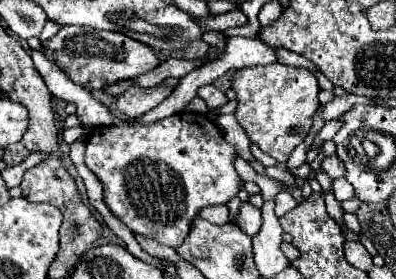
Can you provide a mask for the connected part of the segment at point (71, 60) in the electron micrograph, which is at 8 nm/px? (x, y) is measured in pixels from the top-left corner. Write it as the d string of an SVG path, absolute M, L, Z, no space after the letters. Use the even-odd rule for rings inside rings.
M65 25L55 37L41 41L41 47L43 55L83 89L105 89L121 79L131 79L153 71L159 65L159 59L155 59L153 51L145 43L111 31L95 31L91 27Z

